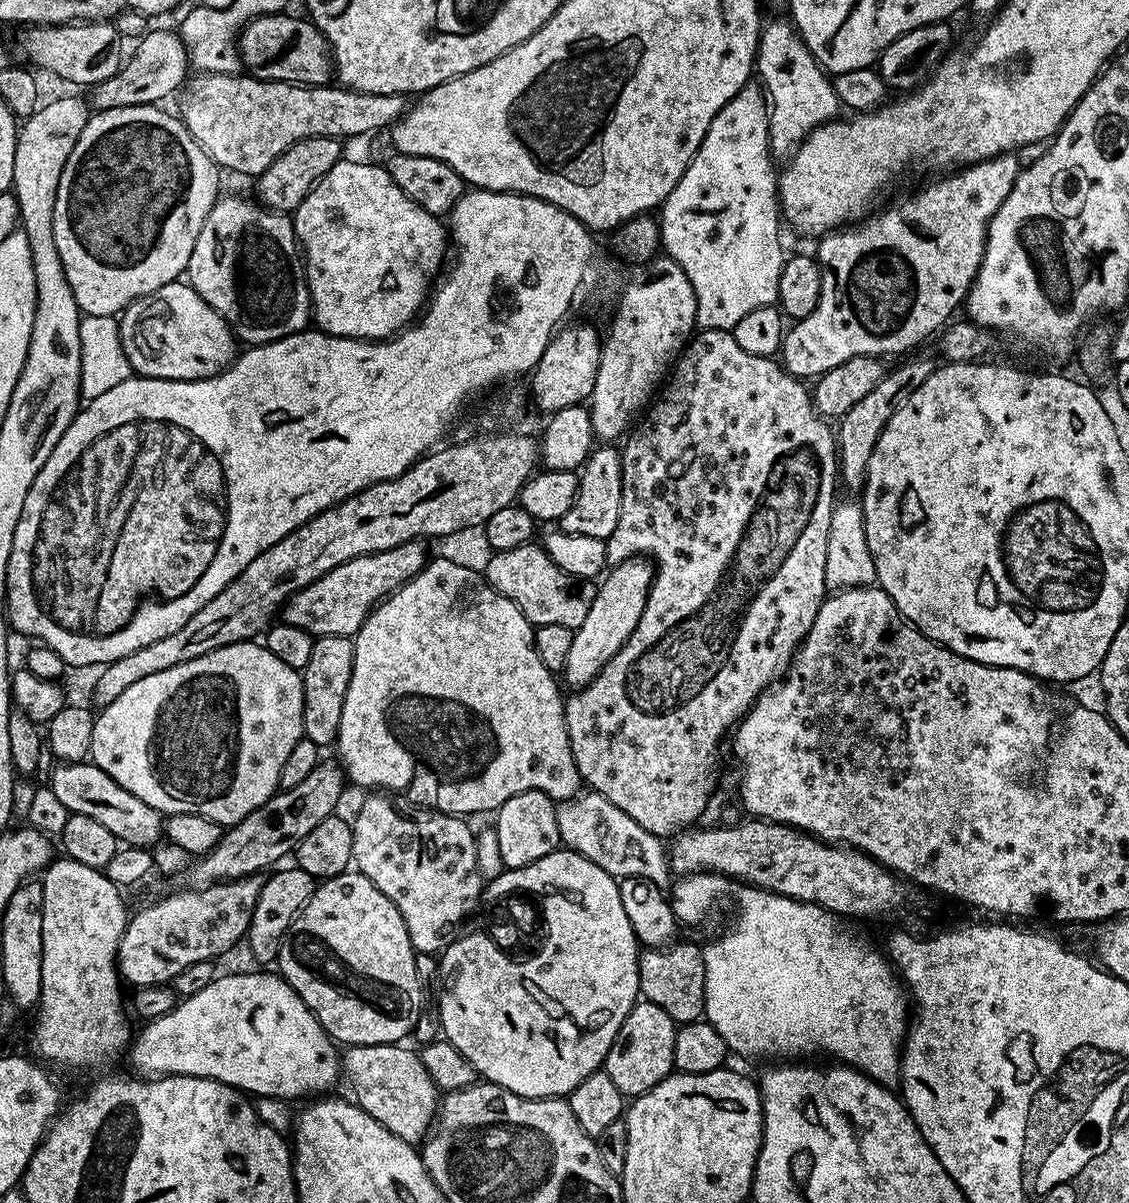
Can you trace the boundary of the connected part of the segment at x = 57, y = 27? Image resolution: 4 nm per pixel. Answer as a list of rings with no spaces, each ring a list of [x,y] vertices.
[[[77,22],[74,24],[50,24],[47,26],[28,26],[17,40],[20,52],[29,60],[27,63],[33,69],[41,68],[44,72],[53,72],[60,80],[69,80],[72,84],[85,84],[91,86],[100,84],[106,78],[113,76],[120,68],[120,43],[122,37],[112,22]]]

